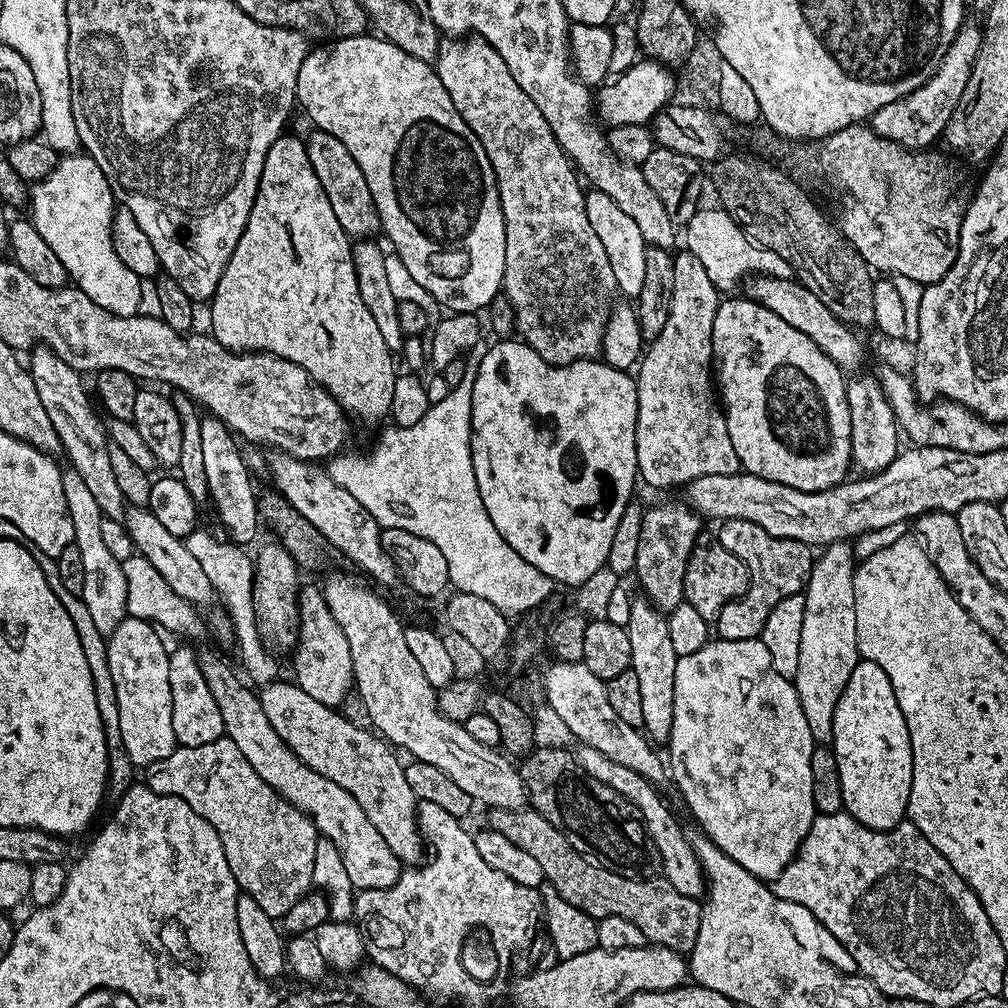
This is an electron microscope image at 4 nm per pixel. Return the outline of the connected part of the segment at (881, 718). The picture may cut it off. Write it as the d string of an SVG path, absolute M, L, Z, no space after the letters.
M861 659L860 663L854 666L854 674L850 674L850 682L846 682L834 710L834 730L830 747L838 762L838 778L842 778L843 811L862 822L862 826L879 832L886 832L901 823L908 811L912 785L912 751L906 722L894 694L894 686L890 686L890 678L886 678L886 670L882 670L882 666L866 659Z

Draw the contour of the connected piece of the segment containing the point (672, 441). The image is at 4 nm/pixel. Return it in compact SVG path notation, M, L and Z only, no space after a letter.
M680 251L674 255L674 294L668 303L666 326L662 326L662 334L647 345L634 372L638 390L636 470L639 479L652 488L672 488L675 484L687 486L698 478L706 478L706 474L741 471L738 454L734 454L734 442L730 442L724 408L718 403L718 392L714 387L712 331L714 314L718 314L722 296L714 282L710 282L710 274L706 274L702 262L698 262L692 252Z

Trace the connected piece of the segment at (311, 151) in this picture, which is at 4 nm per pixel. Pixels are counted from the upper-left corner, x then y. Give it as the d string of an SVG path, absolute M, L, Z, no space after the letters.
M320 129L312 132L305 141L310 164L314 167L314 174L317 175L318 182L321 182L322 190L325 191L344 232L352 238L370 238L377 235L381 231L380 216L361 166L340 139Z

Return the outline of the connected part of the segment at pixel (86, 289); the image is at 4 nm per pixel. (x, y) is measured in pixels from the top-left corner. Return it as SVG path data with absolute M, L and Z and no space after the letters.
M87 154L61 155L48 177L31 185L31 204L34 230L38 230L38 234L46 238L46 246L58 254L58 262L66 266L69 281L80 288L86 298L94 298L102 310L119 316L137 315L141 277L124 265L114 250L112 216L118 205L98 162Z

